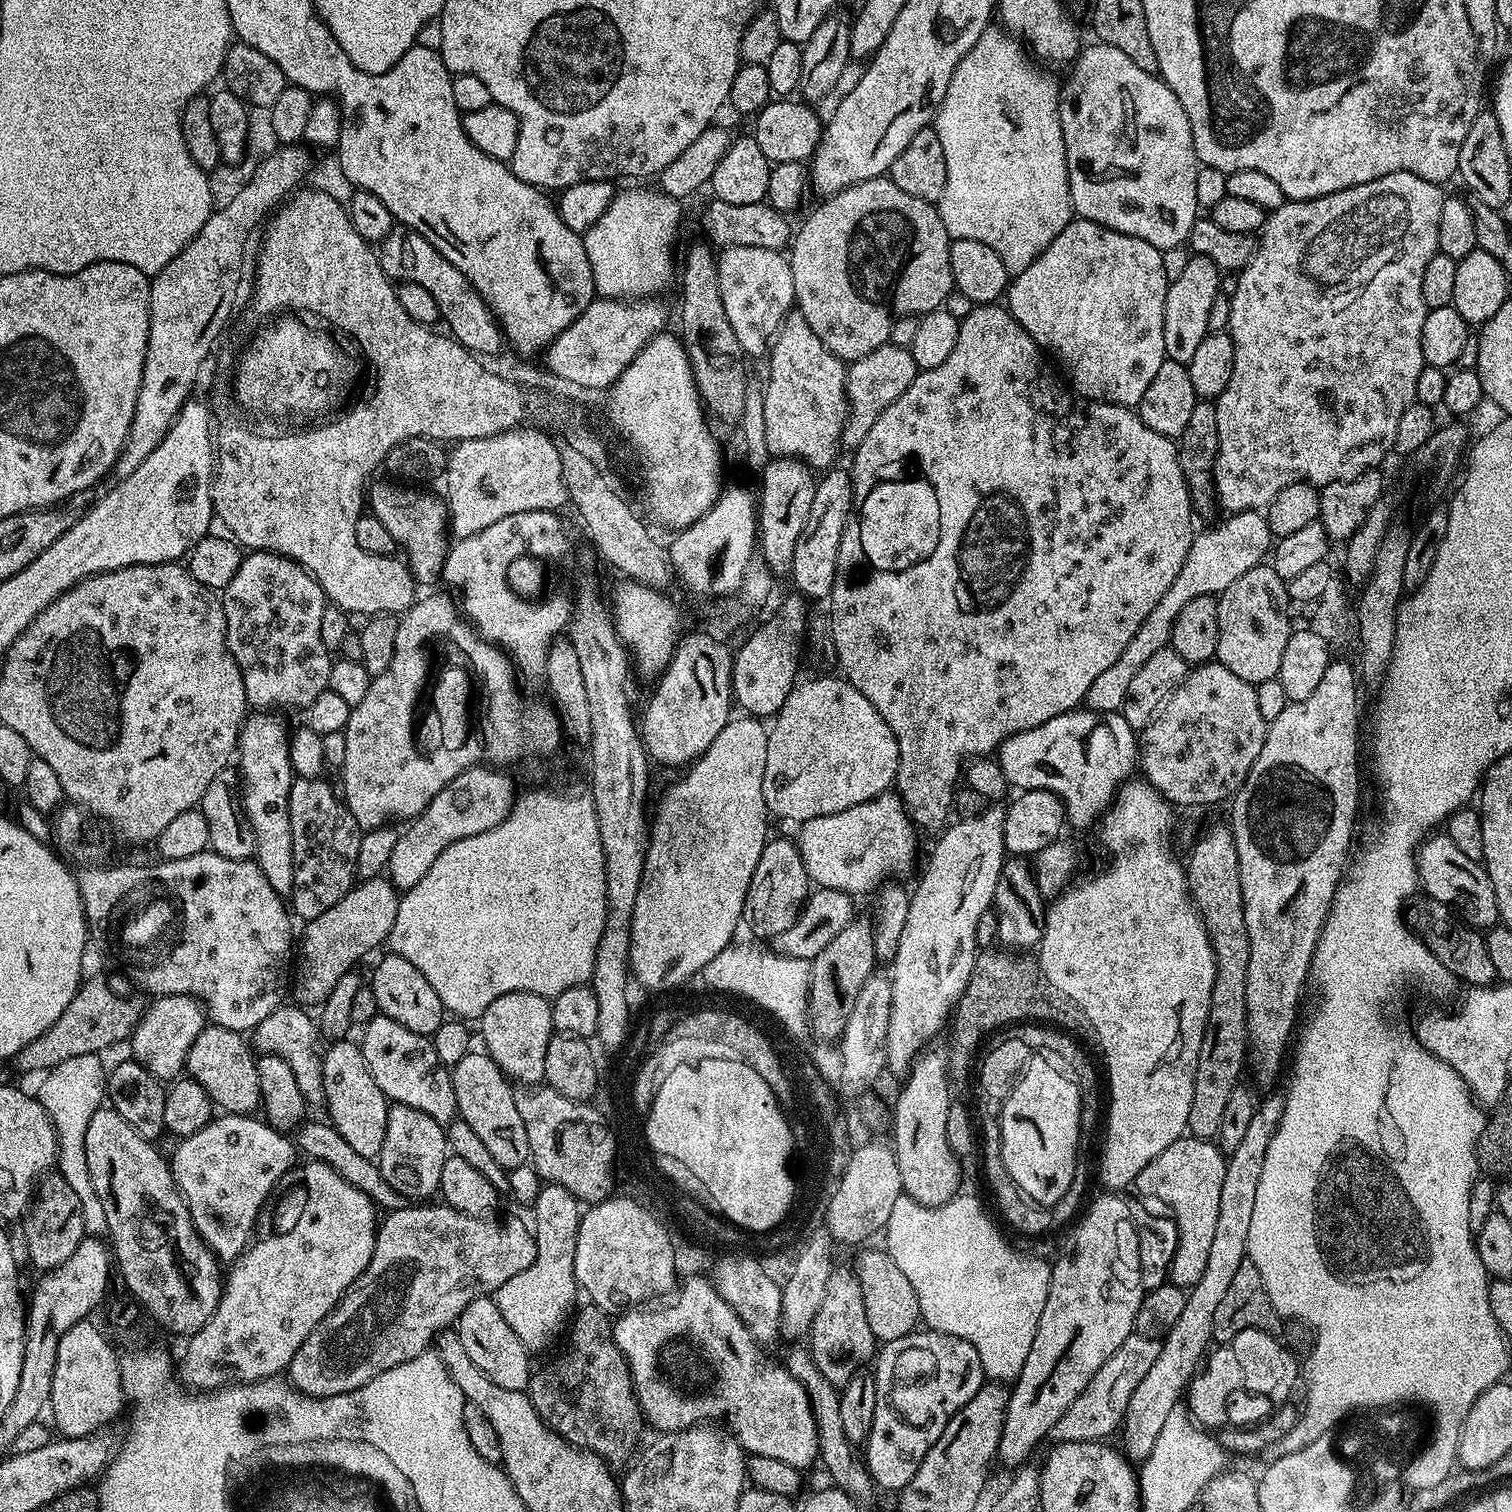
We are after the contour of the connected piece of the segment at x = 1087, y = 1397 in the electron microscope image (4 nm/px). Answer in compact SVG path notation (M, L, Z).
M1133 1334L1114 1350L1114 1354L1090 1378L1090 1386L1074 1398L1070 1410L1054 1422L1050 1436L1053 1441L1065 1444L1066 1442L1082 1442L1083 1440L1103 1441L1104 1436L1108 1436L1112 1431L1119 1429L1124 1423L1124 1415L1130 1406L1130 1398L1134 1395L1134 1390L1138 1387L1138 1382L1142 1382L1142 1377L1150 1371L1150 1365L1158 1362L1158 1350L1160 1340L1151 1336L1141 1336Z

